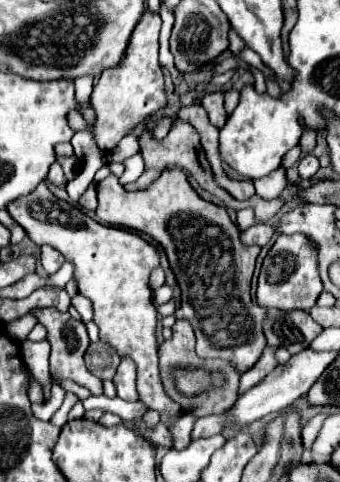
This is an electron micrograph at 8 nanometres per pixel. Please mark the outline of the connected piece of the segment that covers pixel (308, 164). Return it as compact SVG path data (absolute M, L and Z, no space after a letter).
M306 154L298 164L298 174L300 178L312 178L318 172L318 168L320 168L318 158L314 154Z

